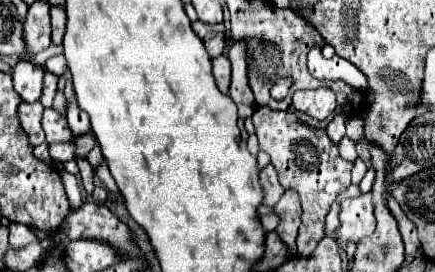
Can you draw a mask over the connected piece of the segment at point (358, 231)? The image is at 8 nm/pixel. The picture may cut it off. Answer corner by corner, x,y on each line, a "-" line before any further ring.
372,192
360,194
358,198
344,200
340,210
340,234
338,238
348,244
348,240
358,242
360,238
372,234
376,226
374,208
372,208

